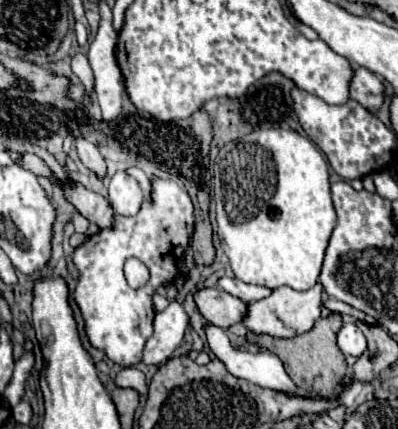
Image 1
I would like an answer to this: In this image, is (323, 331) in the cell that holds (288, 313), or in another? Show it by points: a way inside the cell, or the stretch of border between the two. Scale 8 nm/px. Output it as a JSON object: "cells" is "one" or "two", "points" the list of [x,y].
{"cells":"two","points":[[249,331],[256,334],[267,334],[276,338],[293,338],[304,334],[304,332],[309,332],[321,318]]}

